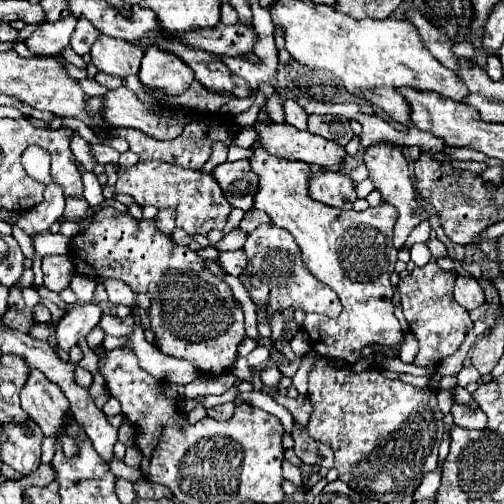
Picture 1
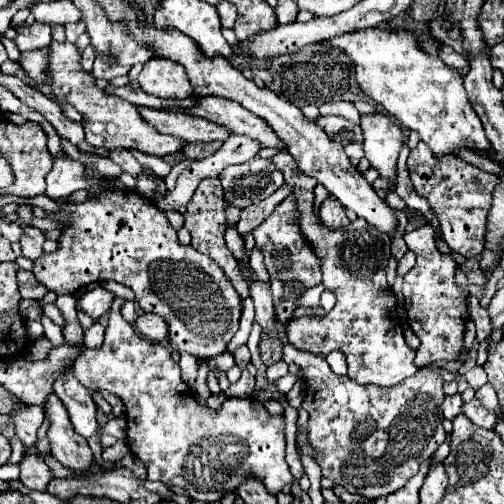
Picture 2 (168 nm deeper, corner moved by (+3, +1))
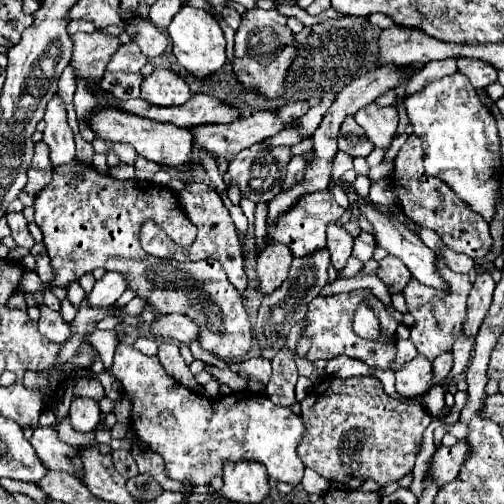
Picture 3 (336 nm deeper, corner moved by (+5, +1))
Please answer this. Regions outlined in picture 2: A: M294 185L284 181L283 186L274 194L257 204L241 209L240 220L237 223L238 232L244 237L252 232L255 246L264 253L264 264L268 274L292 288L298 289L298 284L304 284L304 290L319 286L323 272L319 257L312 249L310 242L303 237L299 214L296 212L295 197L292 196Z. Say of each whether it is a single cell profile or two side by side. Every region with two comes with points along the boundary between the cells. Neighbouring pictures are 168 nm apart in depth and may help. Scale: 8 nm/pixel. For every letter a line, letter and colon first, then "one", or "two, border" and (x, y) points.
A: two, border (291, 196), (288, 195), (251, 231)

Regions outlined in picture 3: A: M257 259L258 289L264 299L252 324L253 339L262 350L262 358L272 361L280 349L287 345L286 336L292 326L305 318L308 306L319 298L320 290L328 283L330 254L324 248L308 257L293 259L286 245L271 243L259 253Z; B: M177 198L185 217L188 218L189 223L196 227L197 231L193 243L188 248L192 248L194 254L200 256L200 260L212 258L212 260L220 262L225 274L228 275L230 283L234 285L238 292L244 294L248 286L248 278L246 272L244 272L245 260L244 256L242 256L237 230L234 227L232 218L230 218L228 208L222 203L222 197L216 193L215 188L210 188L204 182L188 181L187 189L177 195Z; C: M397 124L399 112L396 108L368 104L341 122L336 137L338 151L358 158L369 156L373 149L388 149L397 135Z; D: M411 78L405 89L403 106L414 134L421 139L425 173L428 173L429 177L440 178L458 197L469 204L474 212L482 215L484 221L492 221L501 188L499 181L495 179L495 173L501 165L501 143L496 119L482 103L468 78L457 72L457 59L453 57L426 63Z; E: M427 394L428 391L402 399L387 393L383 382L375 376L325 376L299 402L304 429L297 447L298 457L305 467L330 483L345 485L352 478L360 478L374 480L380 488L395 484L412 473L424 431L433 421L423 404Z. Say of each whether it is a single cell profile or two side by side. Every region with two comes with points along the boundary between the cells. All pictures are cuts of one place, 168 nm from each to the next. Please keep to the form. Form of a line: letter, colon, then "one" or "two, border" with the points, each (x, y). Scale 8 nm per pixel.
A: two, border (292, 258), (285, 279), (264, 295)
B: one
C: two, border (353, 115), (353, 119), (363, 130), (364, 135), (373, 148)
D: two, border (456, 72), (428, 81), (418, 90), (405, 95)
E: one

